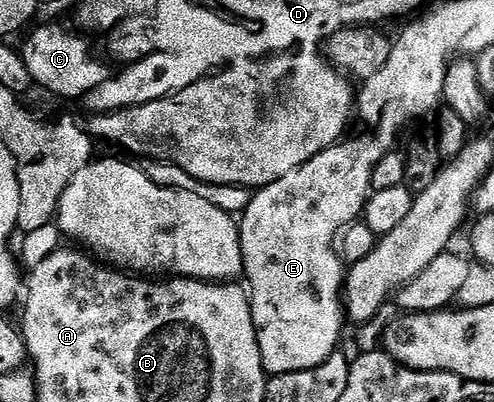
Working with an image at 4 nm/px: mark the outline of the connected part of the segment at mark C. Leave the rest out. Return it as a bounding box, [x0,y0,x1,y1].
[22,21,110,100]

